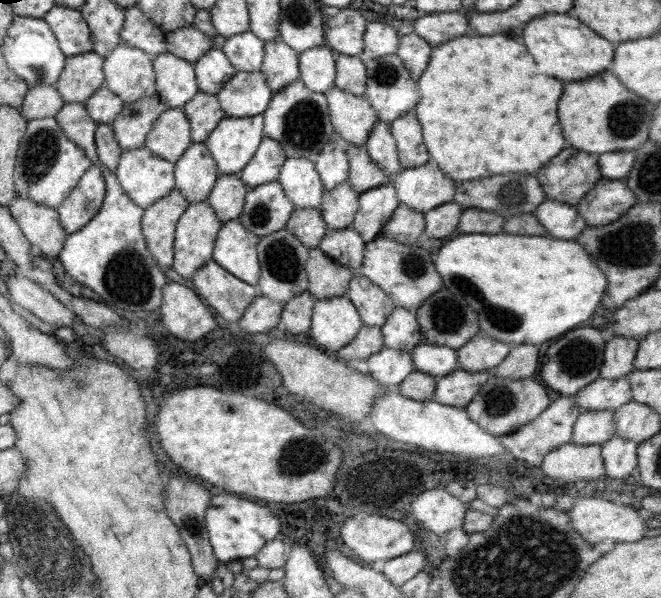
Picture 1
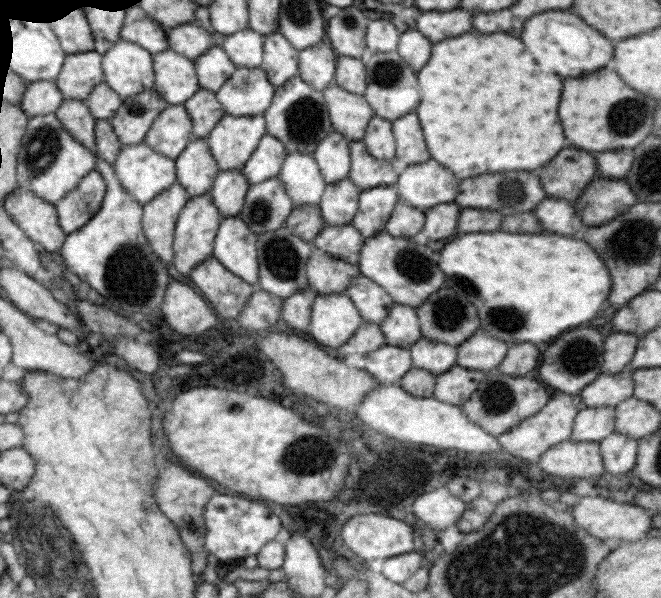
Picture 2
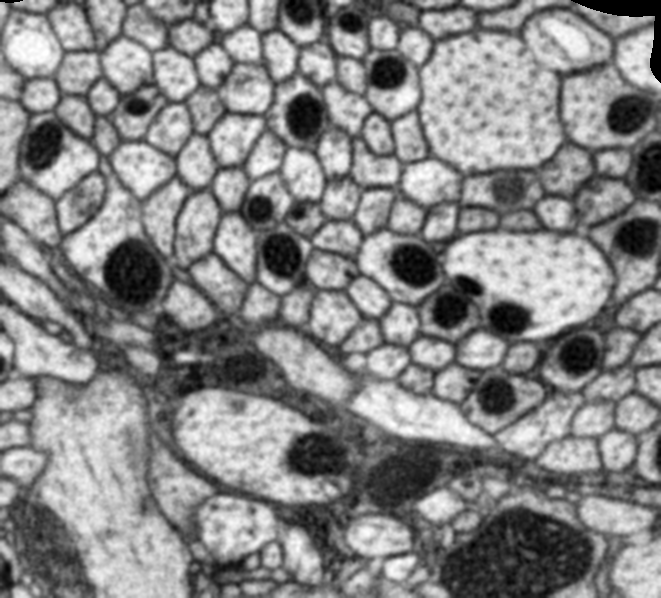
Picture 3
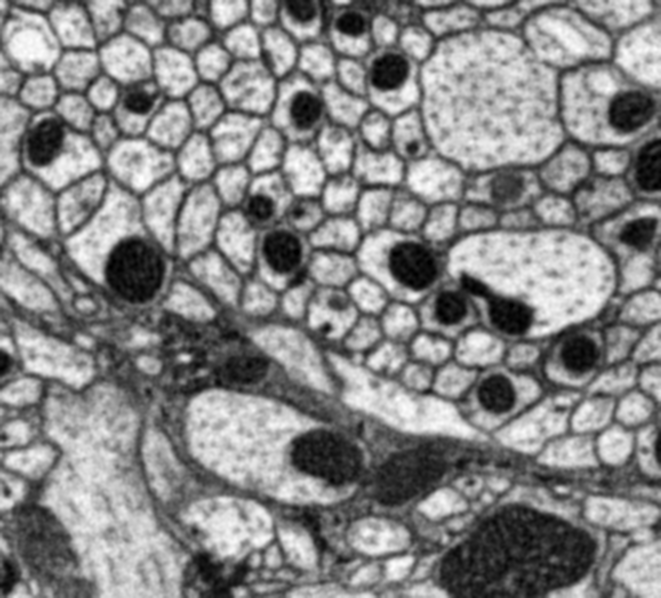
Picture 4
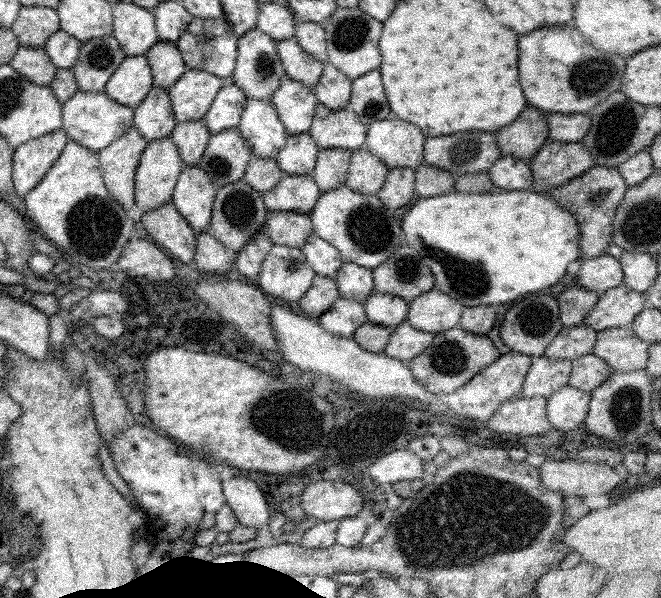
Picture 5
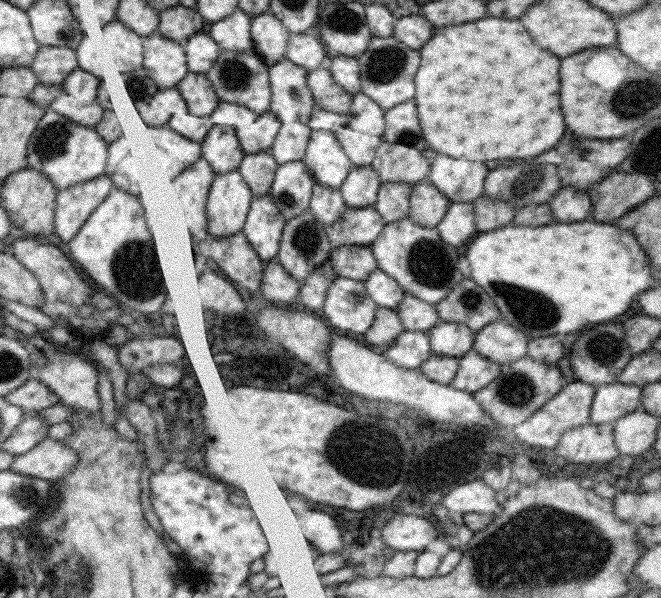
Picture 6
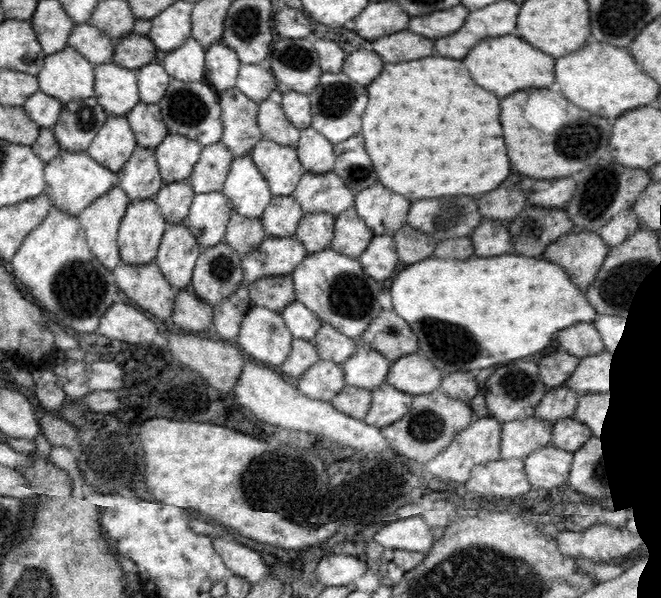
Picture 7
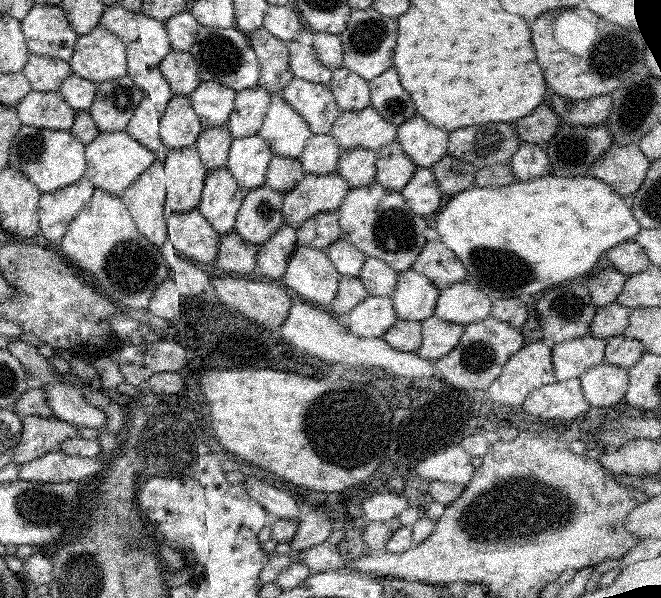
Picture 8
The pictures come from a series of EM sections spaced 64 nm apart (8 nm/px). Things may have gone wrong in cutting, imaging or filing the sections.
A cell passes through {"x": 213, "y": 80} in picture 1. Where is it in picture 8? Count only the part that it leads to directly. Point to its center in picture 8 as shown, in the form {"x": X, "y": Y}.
{"x": 182, "y": 29}

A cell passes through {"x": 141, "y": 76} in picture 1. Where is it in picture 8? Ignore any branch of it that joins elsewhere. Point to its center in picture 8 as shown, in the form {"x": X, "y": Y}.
{"x": 100, "y": 56}

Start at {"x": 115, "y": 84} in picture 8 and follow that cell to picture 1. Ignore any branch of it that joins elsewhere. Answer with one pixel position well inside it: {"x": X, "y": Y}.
{"x": 137, "y": 118}

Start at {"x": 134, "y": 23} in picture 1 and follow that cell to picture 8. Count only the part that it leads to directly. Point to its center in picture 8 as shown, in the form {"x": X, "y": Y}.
{"x": 128, "y": 26}

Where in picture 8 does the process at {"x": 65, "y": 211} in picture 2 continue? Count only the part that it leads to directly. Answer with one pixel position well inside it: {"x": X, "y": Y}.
{"x": 56, "y": 210}

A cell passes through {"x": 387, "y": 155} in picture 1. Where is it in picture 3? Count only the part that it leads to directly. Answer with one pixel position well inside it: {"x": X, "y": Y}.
{"x": 376, "y": 134}

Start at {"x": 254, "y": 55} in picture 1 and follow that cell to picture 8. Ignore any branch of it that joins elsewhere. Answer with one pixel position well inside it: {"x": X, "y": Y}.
{"x": 214, "y": 9}

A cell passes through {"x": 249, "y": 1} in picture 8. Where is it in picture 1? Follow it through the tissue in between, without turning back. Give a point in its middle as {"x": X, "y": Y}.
{"x": 280, "y": 67}

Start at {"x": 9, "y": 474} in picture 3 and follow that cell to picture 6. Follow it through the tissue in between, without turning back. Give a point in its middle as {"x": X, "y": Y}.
{"x": 48, "y": 460}

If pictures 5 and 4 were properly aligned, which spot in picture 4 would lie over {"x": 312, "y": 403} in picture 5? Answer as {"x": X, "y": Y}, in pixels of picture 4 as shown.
{"x": 358, "y": 440}

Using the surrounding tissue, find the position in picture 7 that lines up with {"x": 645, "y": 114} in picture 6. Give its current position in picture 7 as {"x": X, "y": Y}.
{"x": 587, "y": 157}

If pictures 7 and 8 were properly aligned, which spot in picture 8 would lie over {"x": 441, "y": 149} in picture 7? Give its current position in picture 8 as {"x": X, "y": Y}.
{"x": 475, "y": 78}

